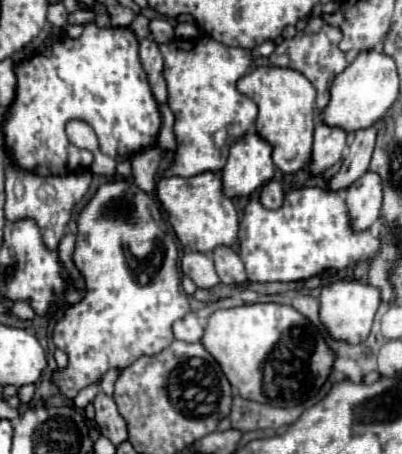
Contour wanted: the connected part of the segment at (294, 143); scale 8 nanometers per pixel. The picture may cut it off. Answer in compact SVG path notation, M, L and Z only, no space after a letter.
M259 66L237 82L237 90L249 96L257 108L257 132L273 146L273 162L283 174L297 174L311 162L315 88L301 72L277 66Z

